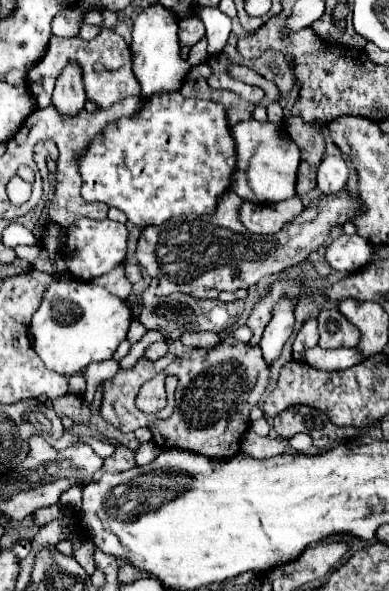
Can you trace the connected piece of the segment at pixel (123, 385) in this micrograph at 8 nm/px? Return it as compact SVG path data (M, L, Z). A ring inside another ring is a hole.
M166 354L164 358L160 358L160 360L156 360L156 362L150 362L150 360L146 360L146 358L140 358L134 368L130 368L130 370L124 370L124 368L122 368L122 370L118 370L118 374L116 374L114 378L104 380L104 382L102 382L102 404L100 404L100 414L102 414L102 418L108 420L108 422L112 422L112 426L120 428L122 432L132 432L132 430L136 430L136 428L140 428L140 426L148 428L148 426L156 420L156 414L146 414L146 412L138 410L138 408L134 406L134 398L136 398L140 386L142 386L146 380L154 378L156 374L160 374L172 360L174 360L172 354Z

